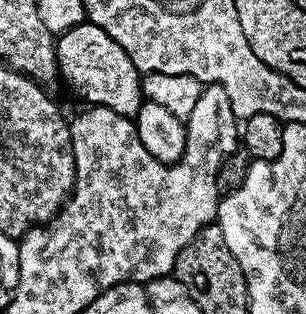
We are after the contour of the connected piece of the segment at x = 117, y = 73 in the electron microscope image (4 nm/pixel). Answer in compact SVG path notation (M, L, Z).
M82 21L73 28L58 35L53 46L53 55L59 61L59 70L63 78L87 101L91 106L104 106L113 112L124 116L134 116L139 113L139 107L144 101L144 93L141 89L141 75L135 69L135 65L123 48L113 40L101 28L97 28L92 22Z

